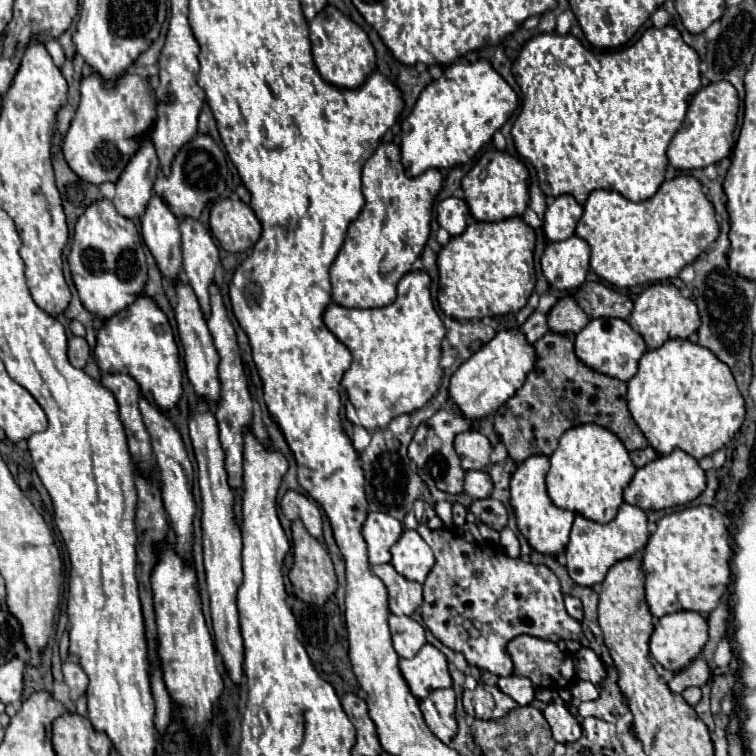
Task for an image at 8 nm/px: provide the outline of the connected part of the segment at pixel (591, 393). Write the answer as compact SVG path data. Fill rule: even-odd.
M548 331L534 347L538 351L536 367L528 373L524 387L494 415L494 429L516 463L540 453L552 455L564 431L582 423L596 423L610 429L622 439L628 451L648 445L628 411L626 383L586 367L574 355L574 335Z

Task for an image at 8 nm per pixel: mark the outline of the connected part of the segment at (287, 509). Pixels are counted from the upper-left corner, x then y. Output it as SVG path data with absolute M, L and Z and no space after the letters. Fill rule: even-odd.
M286 491L284 497L282 497L280 507L282 507L282 513L290 521L300 519L306 525L308 533L314 535L318 541L322 541L322 515L320 515L320 509L314 501L310 501L302 493Z

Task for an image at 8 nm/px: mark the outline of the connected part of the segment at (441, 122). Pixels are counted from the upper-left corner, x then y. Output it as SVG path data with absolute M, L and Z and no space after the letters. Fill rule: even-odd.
M480 59L476 63L452 63L444 67L440 79L432 81L418 97L414 111L402 121L402 165L408 177L416 177L426 169L452 169L460 163L468 163L492 135L508 121L508 117L518 107L518 97L514 89L494 71L494 67Z

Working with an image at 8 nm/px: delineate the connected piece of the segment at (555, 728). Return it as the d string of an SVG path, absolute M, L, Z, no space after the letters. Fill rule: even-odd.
M548 703L548 707L542 713L558 743L568 745L568 743L574 743L582 735L580 725L576 723L574 715L568 711L564 703Z

